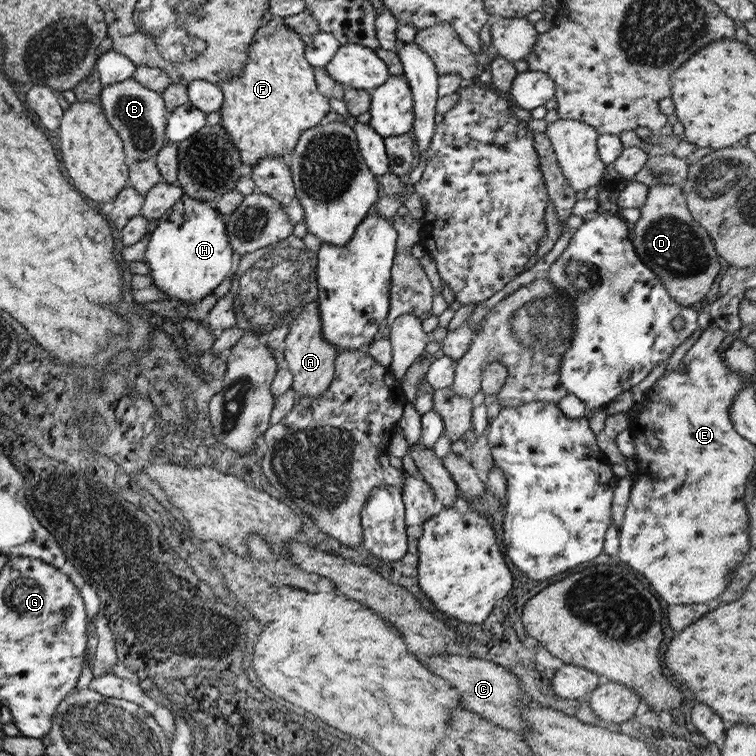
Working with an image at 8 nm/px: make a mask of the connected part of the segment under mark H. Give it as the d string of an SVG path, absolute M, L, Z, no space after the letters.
M182 193L177 202L157 219L157 226L149 234L149 242L142 259L150 269L147 275L151 277L152 285L155 285L158 291L165 293L167 300L181 300L189 304L213 292L219 282L230 273L233 253L227 240L223 216L215 210L214 206L209 206L207 201L193 200Z

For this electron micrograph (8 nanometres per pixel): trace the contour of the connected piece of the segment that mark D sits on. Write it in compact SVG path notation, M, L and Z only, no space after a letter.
M655 184L647 191L645 202L638 208L639 219L629 226L627 240L633 245L639 260L647 265L658 277L659 282L668 295L680 305L695 305L705 298L710 287L713 285L715 276L722 270L722 261L719 259L714 244L708 232L690 215L686 205L686 198L681 187L674 184Z

